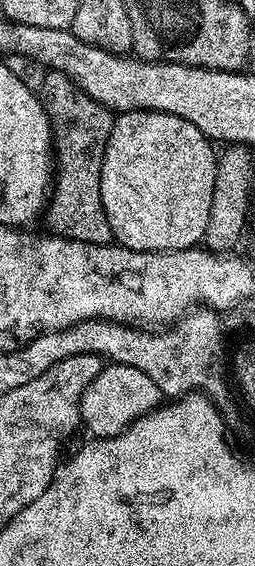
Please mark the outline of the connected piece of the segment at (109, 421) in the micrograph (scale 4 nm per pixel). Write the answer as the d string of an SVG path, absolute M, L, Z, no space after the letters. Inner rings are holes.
M110 362L102 367L100 374L96 374L96 378L92 378L92 382L84 390L80 402L80 424L83 429L87 428L91 432L91 437L106 440L109 436L119 436L141 416L146 416L158 408L163 400L156 382L152 382L152 378L144 374L144 370L136 370L136 366Z

